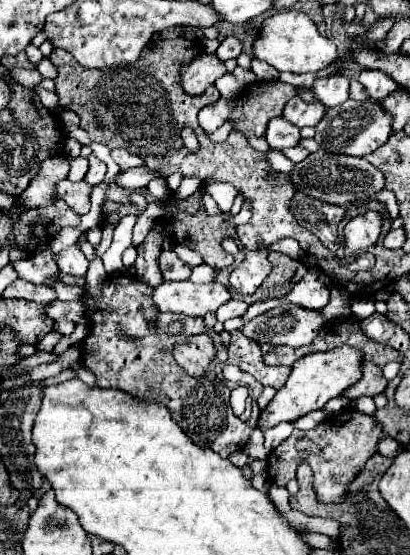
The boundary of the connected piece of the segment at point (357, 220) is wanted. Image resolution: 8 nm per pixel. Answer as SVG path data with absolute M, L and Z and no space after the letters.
M368 210L364 214L354 216L344 226L344 247L346 257L359 251L365 251L379 238L382 230L382 214L376 210Z

